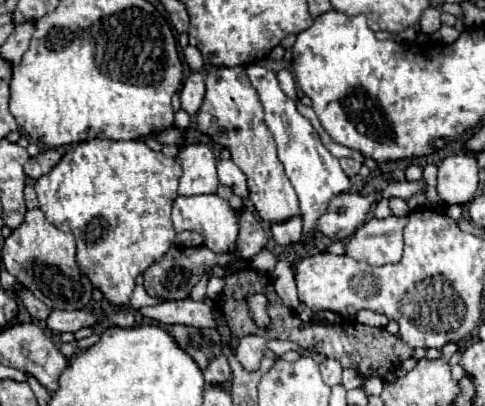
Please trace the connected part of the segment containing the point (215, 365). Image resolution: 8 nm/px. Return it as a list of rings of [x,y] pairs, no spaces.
[[[224,355],[216,357],[208,365],[208,369],[204,369],[204,379],[206,379],[208,385],[222,385],[222,383],[226,383],[230,379],[230,375],[232,375],[232,371],[230,371],[230,365],[228,365]]]

